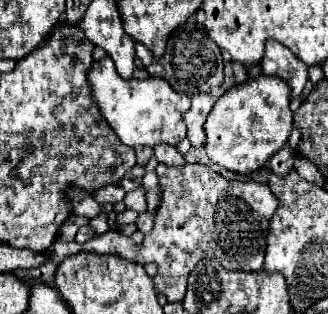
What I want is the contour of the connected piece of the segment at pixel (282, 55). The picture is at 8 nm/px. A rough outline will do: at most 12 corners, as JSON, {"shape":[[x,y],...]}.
{"shape":[[268,41],[260,65],[290,85],[292,99],[304,91],[306,65],[292,51]]}

